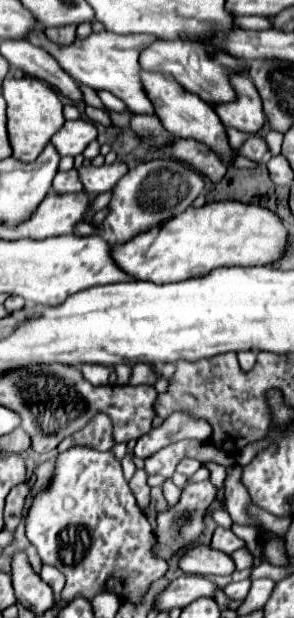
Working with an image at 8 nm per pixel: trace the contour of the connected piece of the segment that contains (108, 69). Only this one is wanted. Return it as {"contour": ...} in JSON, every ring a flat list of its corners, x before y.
{"contour":[[32,30,26,36,28,42,42,46,56,62,62,66,64,72,68,72,76,82,88,84,94,90,108,90,120,100,126,102,130,112,136,114,154,114,152,102,148,100,146,92,142,92,142,84,138,78,138,66,136,66,136,56,144,48,148,48,152,42,158,40,158,36,148,36,148,34,114,34,114,32,92,32,86,38,76,38,70,46,58,46,48,40,48,36,42,30]]}

